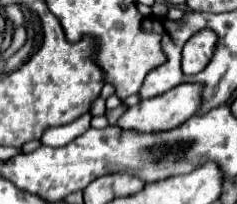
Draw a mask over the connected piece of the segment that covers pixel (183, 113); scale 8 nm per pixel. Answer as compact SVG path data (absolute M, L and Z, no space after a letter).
M181 83L167 93L161 93L151 99L139 101L139 105L129 107L127 113L119 119L121 129L141 129L141 131L159 131L173 129L181 125L203 107L203 83Z

